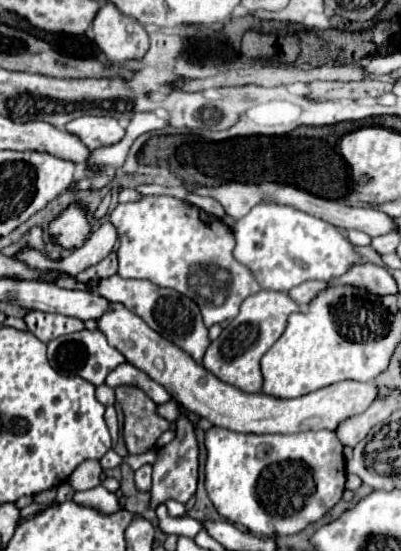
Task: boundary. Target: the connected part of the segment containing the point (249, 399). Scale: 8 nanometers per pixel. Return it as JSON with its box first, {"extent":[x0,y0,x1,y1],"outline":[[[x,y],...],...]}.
{"extent":[96,302,374,434],"outline":[[[110,302],[110,308],[96,320],[98,330],[108,338],[108,344],[114,346],[130,364],[144,370],[152,380],[162,384],[174,400],[178,400],[186,410],[210,420],[214,426],[222,426],[234,432],[250,434],[292,434],[304,430],[334,430],[346,416],[356,416],[364,412],[374,402],[374,386],[368,382],[344,380],[310,392],[300,398],[280,400],[270,394],[246,394],[230,384],[220,382],[204,366],[196,364],[186,352],[174,348],[168,340],[162,340],[148,324],[134,316],[124,304]]]}

